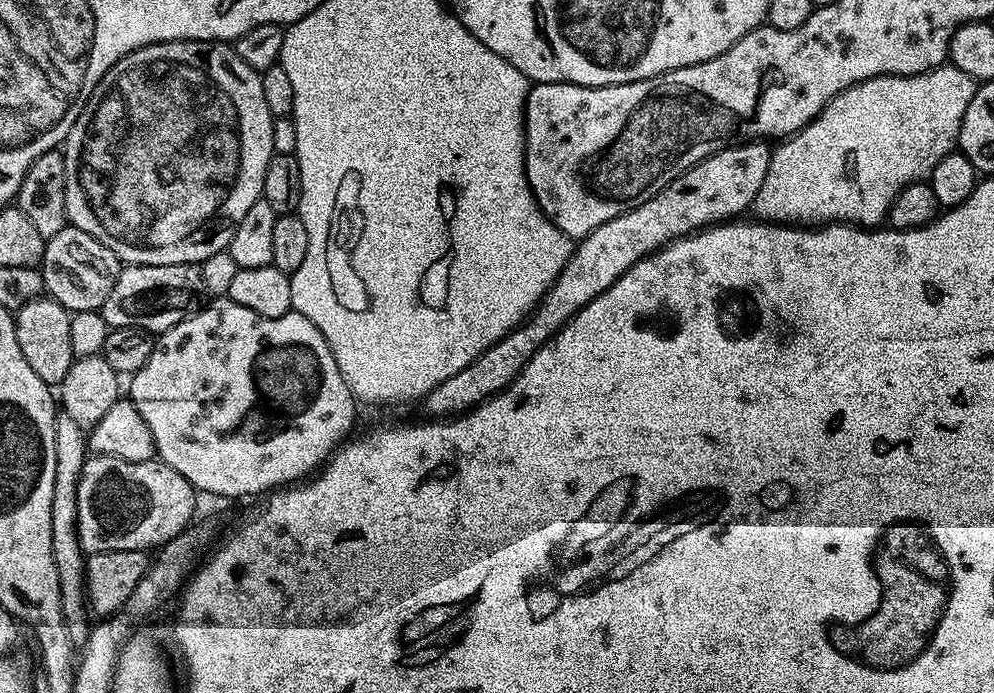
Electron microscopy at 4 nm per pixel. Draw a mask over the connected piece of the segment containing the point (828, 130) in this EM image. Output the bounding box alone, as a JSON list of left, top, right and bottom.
[751,66,978,226]

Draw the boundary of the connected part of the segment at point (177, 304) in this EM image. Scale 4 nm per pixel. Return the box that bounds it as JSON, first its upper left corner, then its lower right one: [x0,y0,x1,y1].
[103,264,206,334]

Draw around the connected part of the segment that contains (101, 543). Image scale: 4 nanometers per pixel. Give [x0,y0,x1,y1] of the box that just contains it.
[76,455,196,554]

